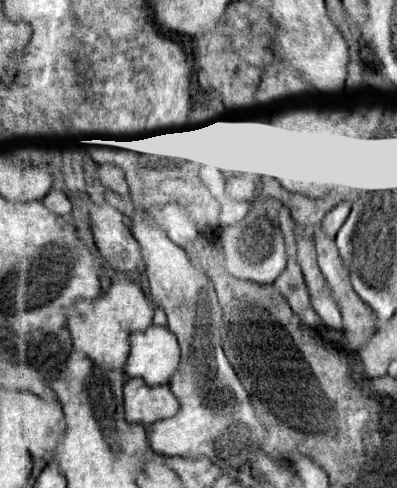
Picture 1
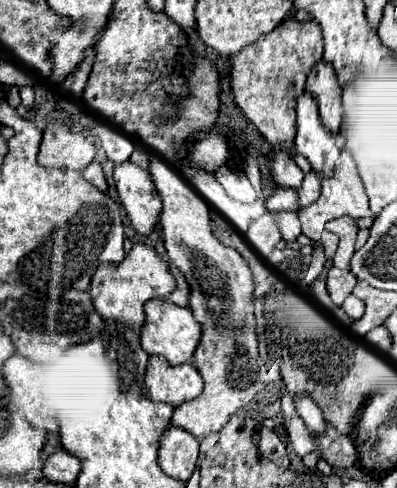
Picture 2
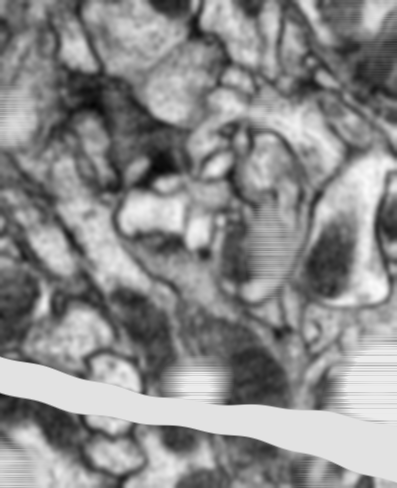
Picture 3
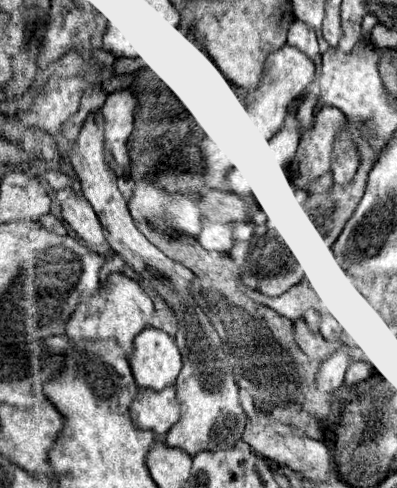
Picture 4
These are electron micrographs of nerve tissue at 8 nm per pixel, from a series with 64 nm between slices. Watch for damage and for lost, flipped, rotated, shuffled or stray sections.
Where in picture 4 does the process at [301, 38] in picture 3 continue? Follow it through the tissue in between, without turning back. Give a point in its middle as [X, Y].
[351, 7]

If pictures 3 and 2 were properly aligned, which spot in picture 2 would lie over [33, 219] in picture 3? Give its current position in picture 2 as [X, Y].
[121, 150]

